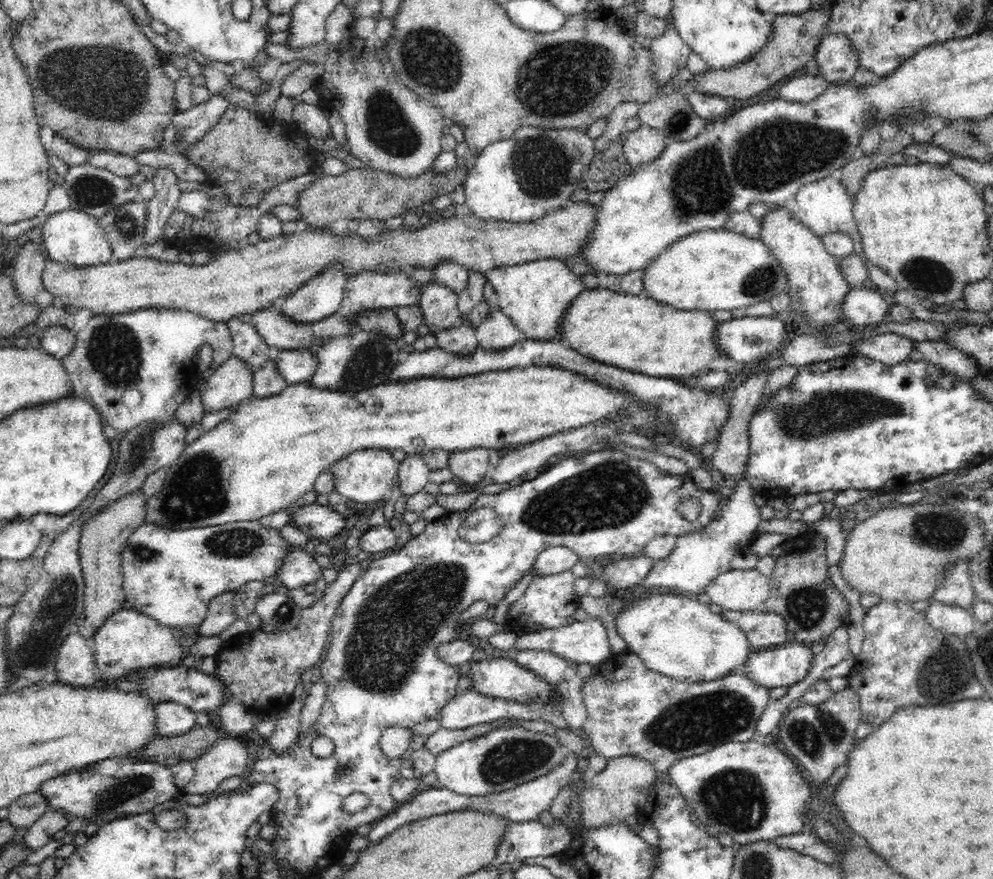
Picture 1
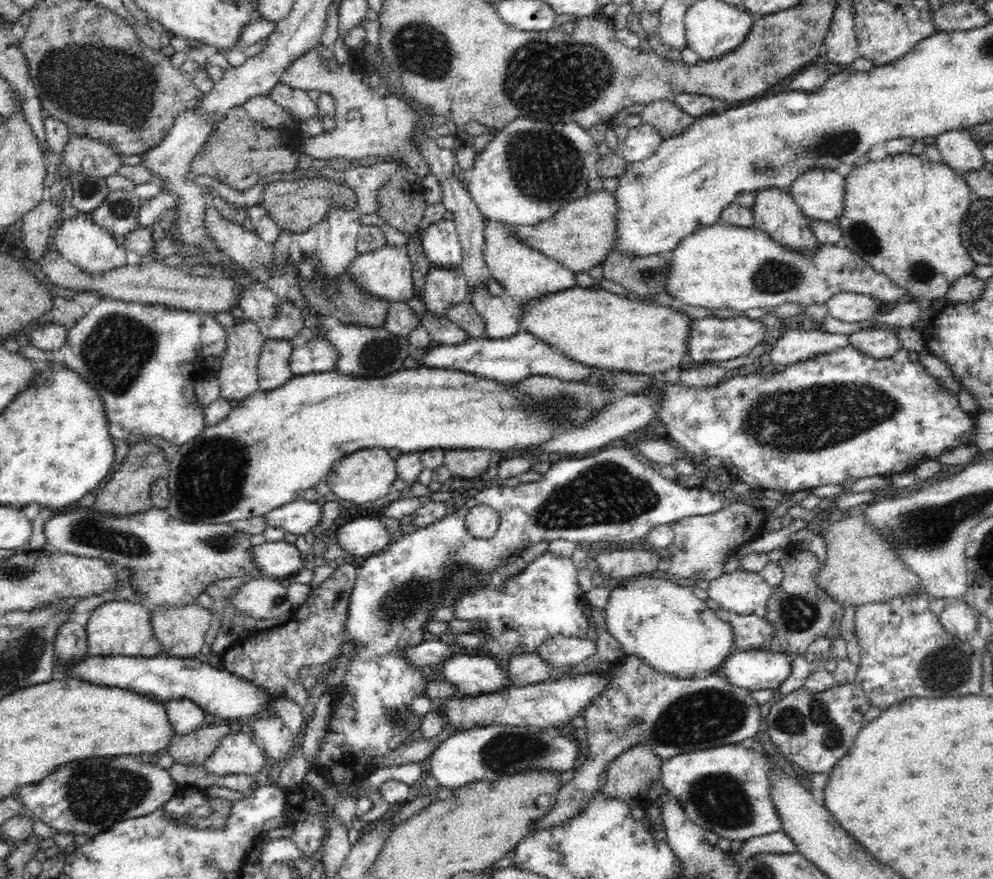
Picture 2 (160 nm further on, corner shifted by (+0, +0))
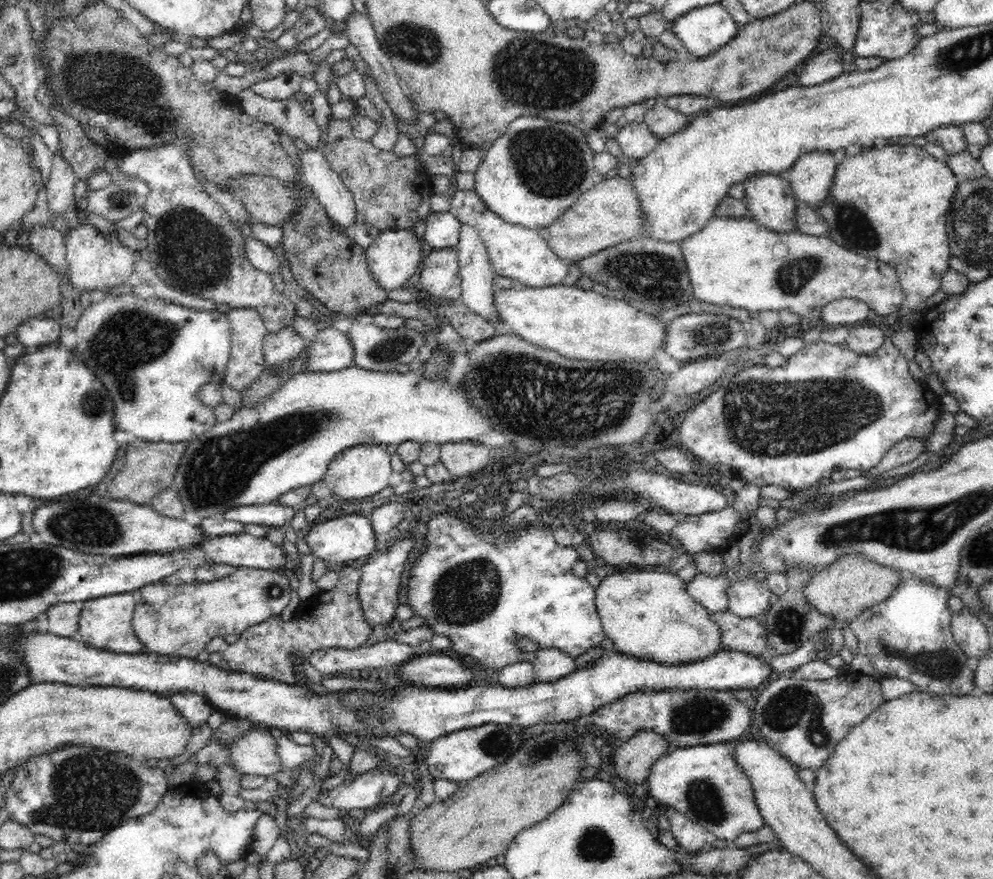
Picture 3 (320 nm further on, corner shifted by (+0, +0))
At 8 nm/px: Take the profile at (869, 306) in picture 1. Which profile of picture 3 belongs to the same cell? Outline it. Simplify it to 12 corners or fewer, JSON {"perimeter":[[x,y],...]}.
{"perimeter":[[854,298],[833,300],[819,325],[835,327],[866,319],[868,304]]}

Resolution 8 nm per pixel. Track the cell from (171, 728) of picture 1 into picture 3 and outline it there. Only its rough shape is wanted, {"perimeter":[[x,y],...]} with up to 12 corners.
{"perimeter":[[194,691],[170,700],[190,728],[200,726],[214,710]]}

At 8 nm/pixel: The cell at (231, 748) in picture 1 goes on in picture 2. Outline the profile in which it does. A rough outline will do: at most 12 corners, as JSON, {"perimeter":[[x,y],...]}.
{"perimeter":[[229,732],[203,765],[220,776],[256,776],[266,754],[250,734]]}

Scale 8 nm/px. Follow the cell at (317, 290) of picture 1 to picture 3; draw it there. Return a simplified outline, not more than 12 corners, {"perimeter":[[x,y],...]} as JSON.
{"perimeter":[[300,151],[303,183],[340,229],[356,224],[352,193],[323,151]]}

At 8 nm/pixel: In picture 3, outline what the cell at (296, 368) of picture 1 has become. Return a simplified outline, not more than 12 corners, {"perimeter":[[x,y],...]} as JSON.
{"perimeter":[[327,327],[308,346],[306,372],[354,365],[346,333]]}

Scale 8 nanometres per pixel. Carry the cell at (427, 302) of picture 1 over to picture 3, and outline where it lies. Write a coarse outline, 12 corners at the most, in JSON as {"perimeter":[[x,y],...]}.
{"perimeter":[[431,249],[420,287],[434,298],[459,302],[457,251]]}

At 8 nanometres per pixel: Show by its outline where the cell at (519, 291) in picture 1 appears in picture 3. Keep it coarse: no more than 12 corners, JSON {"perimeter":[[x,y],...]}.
{"perimeter":[[457,184],[449,211],[478,231],[494,274],[540,288],[570,264],[539,229],[506,223]]}

